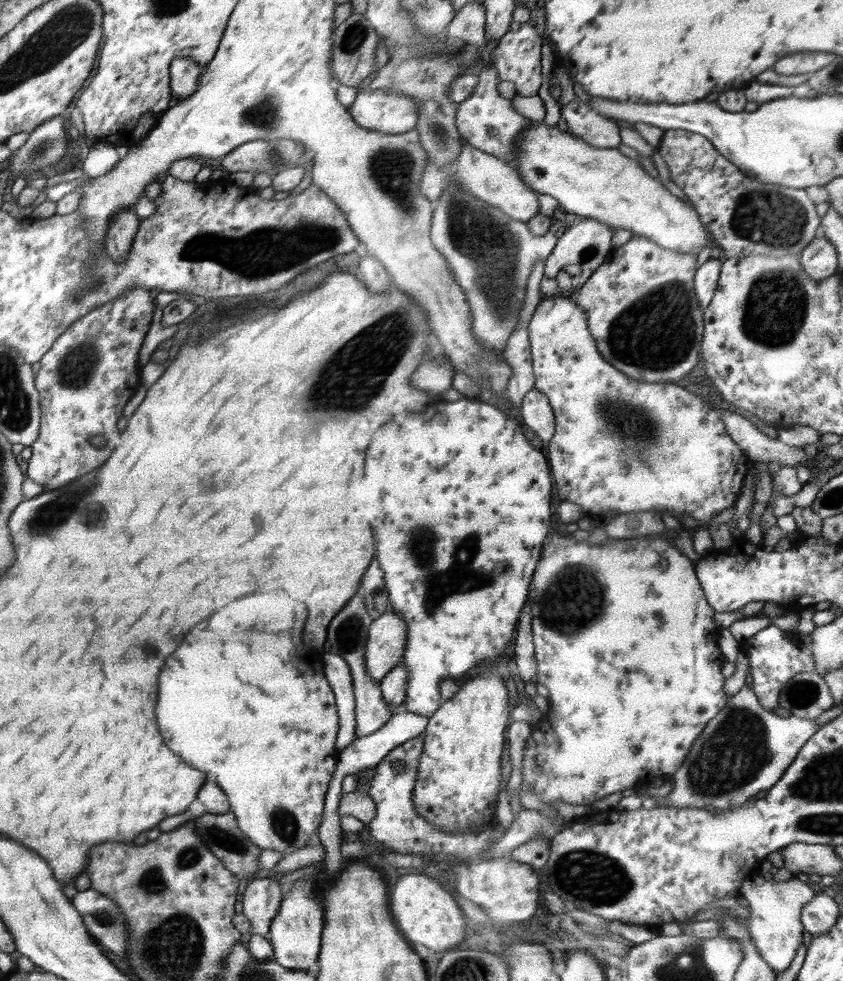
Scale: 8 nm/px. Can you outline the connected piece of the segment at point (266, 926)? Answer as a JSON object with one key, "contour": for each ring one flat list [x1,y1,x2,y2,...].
{"contour":[[270,878,251,880,242,894,242,915,250,920,252,932,269,940,270,921,279,911,282,889]]}

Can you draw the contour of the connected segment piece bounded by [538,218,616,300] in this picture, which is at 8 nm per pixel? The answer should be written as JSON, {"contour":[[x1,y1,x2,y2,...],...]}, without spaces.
{"contour":[[585,218,585,220,576,222,573,226,558,229,557,243,554,245,554,249,552,249,550,255,541,264,543,265,543,276,541,277,541,282,538,284,538,300,556,296,556,288,558,288,556,278,568,266,578,266,580,268,580,272,578,272,580,284,578,286,572,286,572,288,558,288,558,294,564,296,564,298,574,296,588,278,591,278,596,267,600,266,610,254,612,250,610,241,612,241,614,230,616,228,610,228,610,226,606,226,606,224,598,222,598,220,592,220,592,218]]}

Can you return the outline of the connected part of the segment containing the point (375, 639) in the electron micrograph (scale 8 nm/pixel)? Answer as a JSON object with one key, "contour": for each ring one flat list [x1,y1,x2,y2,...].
{"contour":[[389,607,368,629,364,649,364,666,374,682,380,682,392,668,402,662,406,647,406,626]]}

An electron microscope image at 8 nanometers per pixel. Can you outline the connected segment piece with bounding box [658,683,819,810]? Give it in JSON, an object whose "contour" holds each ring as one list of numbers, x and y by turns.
{"contour":[[745,683,706,723,682,766,673,774,671,792,658,800,658,807,708,810,738,807,761,790,772,788,792,764,803,744,818,730,817,718,784,717,764,709,754,691]]}

